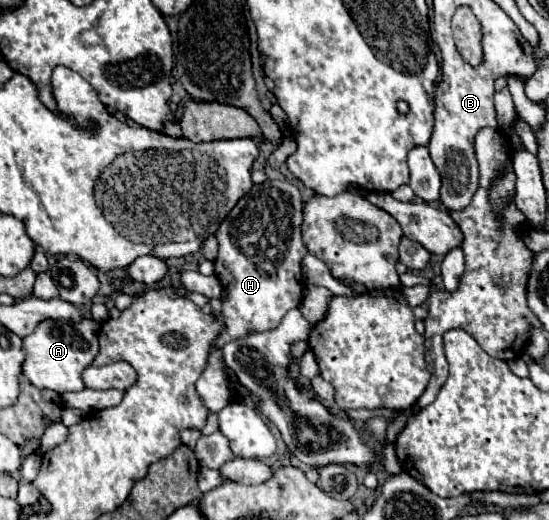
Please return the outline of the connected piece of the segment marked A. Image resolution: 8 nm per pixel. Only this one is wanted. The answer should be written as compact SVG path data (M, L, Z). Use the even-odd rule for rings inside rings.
M83 319L79 323L73 321L41 321L37 329L23 339L23 349L27 353L23 361L23 375L39 389L51 389L55 393L81 391L85 383L81 379L83 369L93 361L99 351L97 345L97 329L99 325L93 319Z

